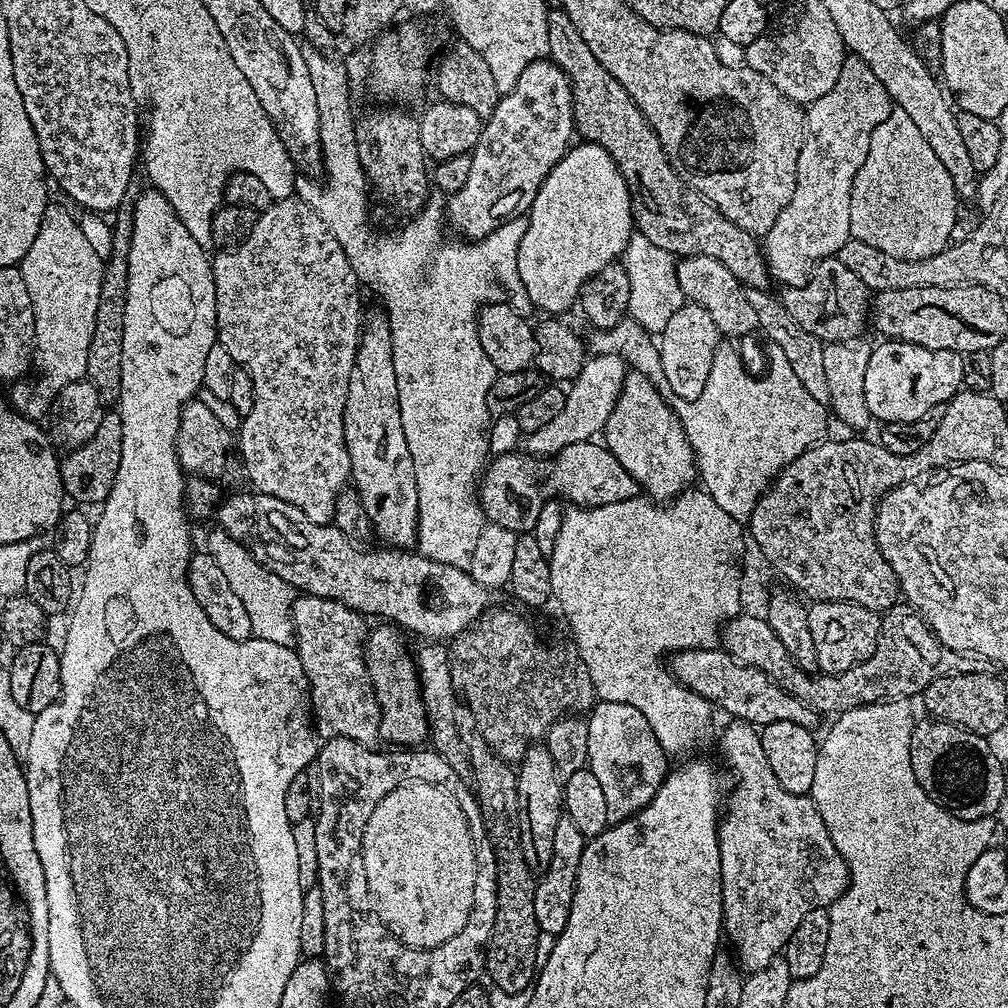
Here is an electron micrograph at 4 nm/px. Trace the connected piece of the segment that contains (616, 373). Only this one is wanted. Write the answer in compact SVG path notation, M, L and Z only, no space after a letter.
M614 353L589 355L567 389L561 412L552 421L546 422L542 430L534 430L523 437L523 451L537 458L550 458L566 446L599 437L603 433L604 423L608 421L610 410L614 408L614 402L618 400L625 375L625 357Z

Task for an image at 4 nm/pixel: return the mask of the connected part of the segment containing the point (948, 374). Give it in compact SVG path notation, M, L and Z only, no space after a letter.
M900 340L880 343L884 344L873 347L870 366L866 366L866 406L870 406L870 414L877 421L916 424L931 408L947 405L961 391L961 353L930 350Z

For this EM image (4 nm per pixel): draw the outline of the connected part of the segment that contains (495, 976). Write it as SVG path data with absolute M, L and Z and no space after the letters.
M460 702L456 705L456 713L454 714L454 722L458 726L458 734L462 738L464 743L464 752L468 755L468 765L472 771L472 778L470 781L471 787L475 791L475 807L481 810L481 822L485 826L485 830L488 832L490 844L493 847L494 858L497 862L497 888L496 888L496 917L493 919L491 932L486 943L486 956L488 952L488 972L486 968L486 976L489 976L491 983L495 987L502 987L503 990L517 990L525 986L525 981L528 981L533 971L532 964L538 958L538 952L536 952L536 939L541 939L542 933L538 922L534 918L534 890L536 889L537 877L530 870L530 866L526 866L526 858L522 854L522 834L520 833L520 803L518 802L518 786L516 785L516 768L513 767L509 761L503 760L493 748L486 742L486 738L482 738L482 730L478 730L478 722L474 722L474 714L470 714L470 710Z

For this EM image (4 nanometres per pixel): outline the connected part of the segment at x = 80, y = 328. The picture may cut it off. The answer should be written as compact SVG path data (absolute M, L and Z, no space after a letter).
M52 202L45 207L38 234L34 234L34 242L30 250L26 250L18 267L22 282L26 282L26 290L30 294L34 310L34 372L40 377L29 386L28 396L20 396L14 400L14 407L19 415L40 422L47 417L62 386L70 386L70 382L78 382L88 375L86 358L90 355L90 334L94 334L94 314L98 314L98 294L102 290L104 260L88 241L87 234L80 229L79 222L66 209L59 208Z

